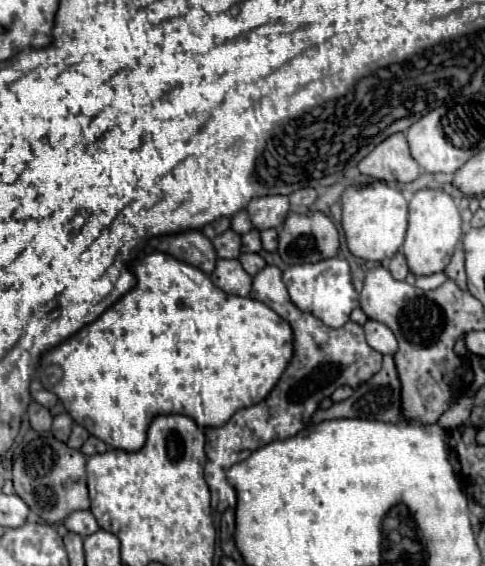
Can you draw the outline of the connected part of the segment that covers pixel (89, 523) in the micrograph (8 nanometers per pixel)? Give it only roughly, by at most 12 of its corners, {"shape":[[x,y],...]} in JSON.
{"shape":[[74,511],[64,525],[82,537],[100,529],[90,511]]}

